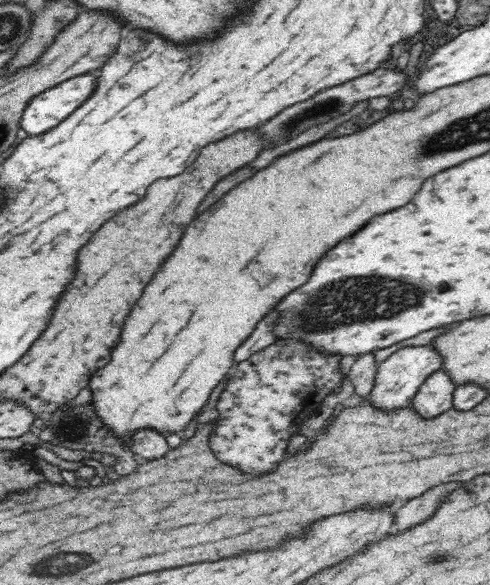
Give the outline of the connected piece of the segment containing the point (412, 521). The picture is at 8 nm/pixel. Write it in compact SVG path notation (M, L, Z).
M449 482L449 484L439 484L435 488L431 488L429 492L424 492L421 496L407 500L405 506L397 510L392 522L397 524L398 531L404 531L421 522L425 522L427 518L431 518L440 502L451 492L461 488L463 484L459 482Z

